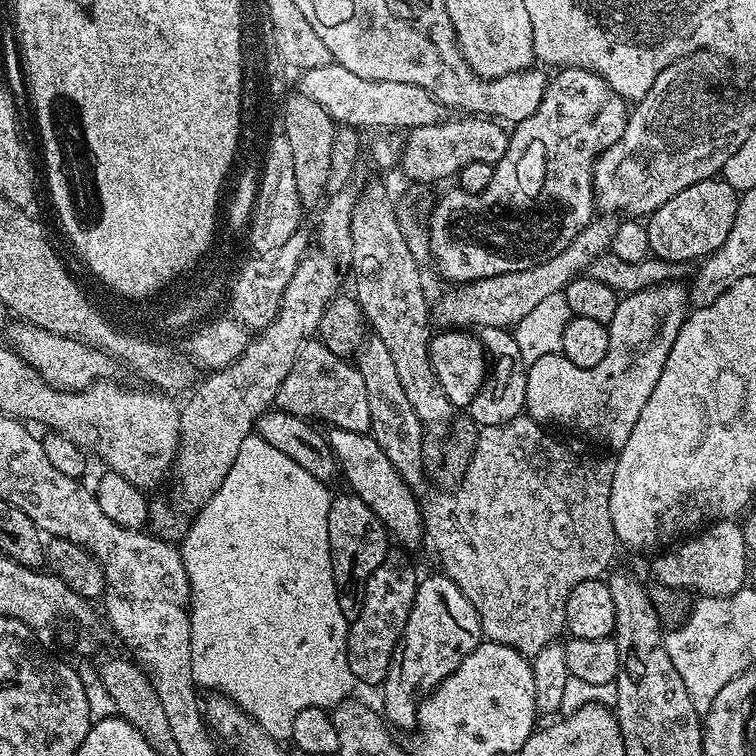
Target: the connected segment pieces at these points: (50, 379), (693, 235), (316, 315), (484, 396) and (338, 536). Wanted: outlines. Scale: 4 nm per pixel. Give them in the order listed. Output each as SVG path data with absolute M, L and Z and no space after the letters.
M16 322L8 332L8 340L12 350L32 365L32 369L46 383L63 388L66 392L79 392L81 388L89 388L97 380L106 380L117 375L117 361L107 352L93 344L83 344L81 340L63 336L61 332L51 332L27 322Z
M722 178L703 180L694 182L694 186L686 186L686 190L674 194L670 202L658 206L658 210L647 217L651 255L655 259L669 260L675 264L703 261L718 251L722 242L726 242L730 226L734 226L739 205L740 196Z
M344 187L323 201L314 239L296 264L276 316L249 339L246 350L233 364L209 371L191 389L192 397L182 404L180 445L174 465L176 489L172 492L176 508L168 500L153 499L148 510L151 531L162 540L176 542L188 533L190 516L187 512L192 514L203 508L218 486L226 482L226 474L230 474L230 466L234 466L242 442L253 435L254 422L275 405L278 390L282 382L286 382L286 374L290 374L301 344L319 333L324 308L339 289L336 287L340 284L340 260L352 259L350 218L354 214L357 193L351 190L351 187Z
M507 327L479 329L478 335L484 343L484 351L490 357L490 371L484 378L484 385L474 394L474 400L468 404L467 415L480 428L502 426L526 412L526 378L529 365L518 350L515 335Z
M353 494L333 495L329 512L332 513L332 536L328 539L332 555L332 573L337 589L345 593L352 592L356 584L357 588L367 584L370 574L374 574L374 570L378 570L378 566L382 566L382 562L387 558L390 551L388 528L370 506L362 502L362 498Z

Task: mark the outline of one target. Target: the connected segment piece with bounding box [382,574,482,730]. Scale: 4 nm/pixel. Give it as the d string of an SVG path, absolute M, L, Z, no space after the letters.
M446 575L428 576L425 580L423 577L417 583L410 618L406 618L406 626L402 630L400 641L396 643L396 649L382 685L382 691L384 691L382 712L387 723L393 729L415 729L416 709L420 707L420 701L431 694L451 672L458 670L460 663L481 643L480 615L474 610L470 598L466 598L466 594L462 594L462 590L458 590L455 582Z

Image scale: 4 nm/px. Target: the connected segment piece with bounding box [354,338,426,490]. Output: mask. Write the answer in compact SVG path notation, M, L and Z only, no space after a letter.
M375 338L365 339L363 348L355 357L354 363L360 369L362 382L366 382L366 398L370 402L371 436L377 440L387 458L397 468L398 474L413 490L420 490L426 484L424 471L424 446L426 433L414 406L410 406L402 382L398 382L398 373L394 370L394 362L390 359L390 350Z

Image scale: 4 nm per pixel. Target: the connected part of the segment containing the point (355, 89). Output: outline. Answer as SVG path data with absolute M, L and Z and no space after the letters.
M338 63L327 64L321 68L305 68L299 87L304 95L314 98L326 114L336 121L337 125L348 125L352 128L404 128L411 130L438 124L445 119L446 109L439 104L422 86L410 86L410 82L382 82L361 78L359 74L350 74L346 66Z

